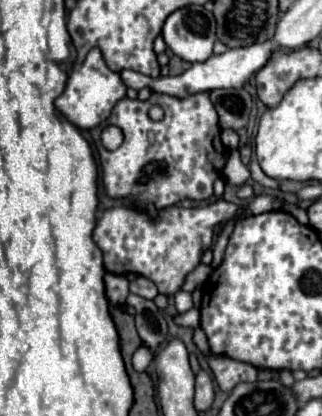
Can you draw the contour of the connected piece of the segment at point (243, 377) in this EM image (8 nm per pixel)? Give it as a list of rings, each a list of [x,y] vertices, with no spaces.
[[[196,330],[194,332],[194,344],[200,348],[200,352],[204,354],[204,358],[208,360],[212,372],[214,372],[214,378],[220,386],[220,390],[224,392],[230,392],[236,384],[240,382],[254,382],[256,380],[256,374],[258,370],[250,364],[244,364],[244,362],[236,362],[232,358],[218,358],[210,352],[208,348],[208,342],[206,342],[206,336],[202,336],[202,330]]]

